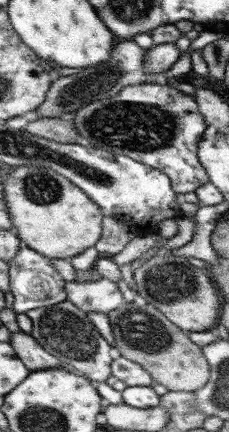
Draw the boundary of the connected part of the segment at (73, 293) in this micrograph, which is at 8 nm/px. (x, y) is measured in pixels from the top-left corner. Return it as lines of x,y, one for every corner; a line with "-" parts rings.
99,278
89,283
79,284
76,280
65,284
68,299
83,311
100,311
108,315
120,305
125,304
125,297
117,282

